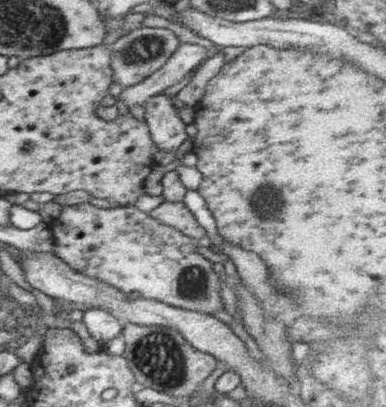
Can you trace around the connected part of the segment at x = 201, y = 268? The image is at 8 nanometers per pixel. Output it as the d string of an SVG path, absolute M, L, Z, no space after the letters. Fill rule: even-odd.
M87 202L62 205L60 217L50 221L48 225L54 239L52 252L55 257L84 276L116 287L120 293L139 293L141 298L171 307L200 311L212 316L215 316L217 311L224 310L224 301L220 295L220 276L215 273L213 263L197 252L199 241L150 218L146 212L134 205L115 208L98 208Z

